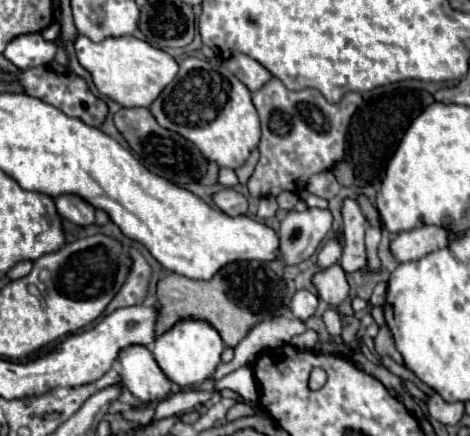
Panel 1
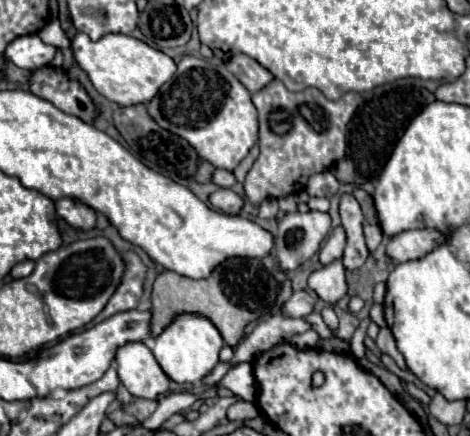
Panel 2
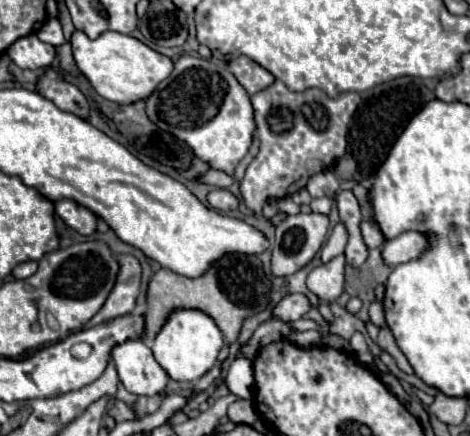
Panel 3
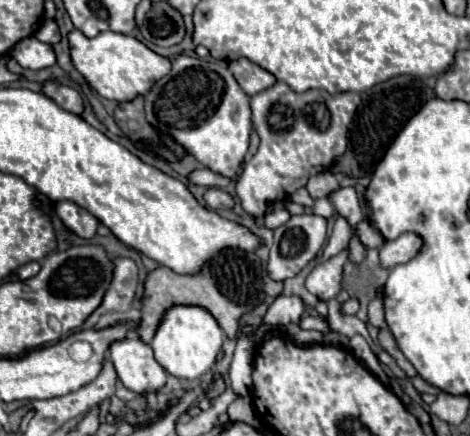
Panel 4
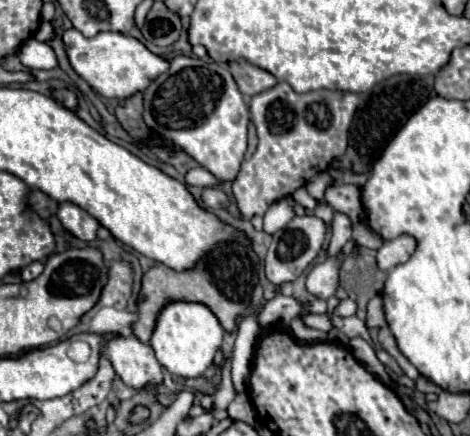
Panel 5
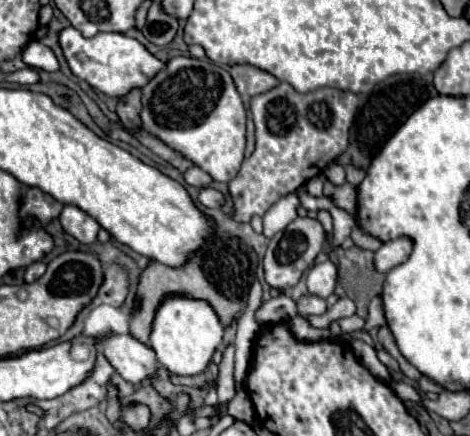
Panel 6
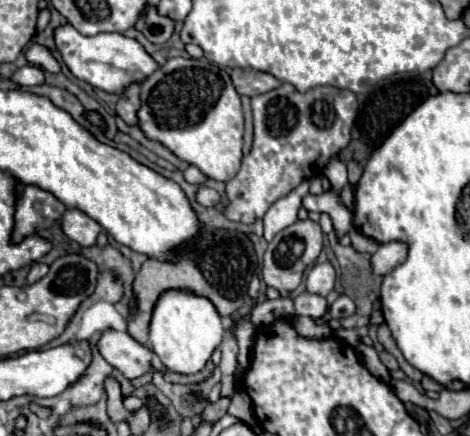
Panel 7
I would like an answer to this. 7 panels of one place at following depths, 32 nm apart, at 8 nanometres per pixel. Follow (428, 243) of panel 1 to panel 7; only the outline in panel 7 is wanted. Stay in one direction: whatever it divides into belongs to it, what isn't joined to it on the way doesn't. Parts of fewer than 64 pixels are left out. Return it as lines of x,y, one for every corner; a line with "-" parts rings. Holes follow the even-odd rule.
388,242
382,244
374,254
372,254
372,272
374,274
388,274
392,272
398,264
402,264
408,256
408,248
404,242

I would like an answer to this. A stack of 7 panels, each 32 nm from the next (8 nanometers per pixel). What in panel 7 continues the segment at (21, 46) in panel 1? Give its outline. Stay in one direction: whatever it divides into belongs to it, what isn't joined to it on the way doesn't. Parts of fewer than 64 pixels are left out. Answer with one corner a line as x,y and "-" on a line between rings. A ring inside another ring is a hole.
34,44
30,50
26,50
26,58
28,58
28,62
38,64
38,66
42,66
48,72
54,72
54,74
60,72
60,64
56,62
56,58
40,44

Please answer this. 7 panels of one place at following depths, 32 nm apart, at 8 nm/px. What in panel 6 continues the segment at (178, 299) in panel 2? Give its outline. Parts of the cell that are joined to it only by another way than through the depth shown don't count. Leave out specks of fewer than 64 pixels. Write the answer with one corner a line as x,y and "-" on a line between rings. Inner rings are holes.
212,232
212,236
214,238
204,242
204,246
194,252
196,256
190,256
180,268
172,268
160,262
150,262
140,272
136,286
140,306
138,312
134,312
130,318
130,334
134,338
150,336
154,312
166,294
186,294
192,298
208,300
222,322
230,322
240,310
246,308
248,290
256,278
256,266
258,266
256,252
252,250
250,244
246,244
238,236
222,234
222,232

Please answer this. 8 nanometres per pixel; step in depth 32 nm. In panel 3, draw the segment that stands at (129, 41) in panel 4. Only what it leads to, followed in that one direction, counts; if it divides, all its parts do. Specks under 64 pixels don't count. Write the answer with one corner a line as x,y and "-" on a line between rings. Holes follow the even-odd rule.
74,32
72,50
78,70
88,78
92,88
106,100
114,100
118,104
132,104
140,98
146,98
154,92
154,88
172,72
172,60
148,48
144,42
134,36
104,32
96,40
90,40
84,32

